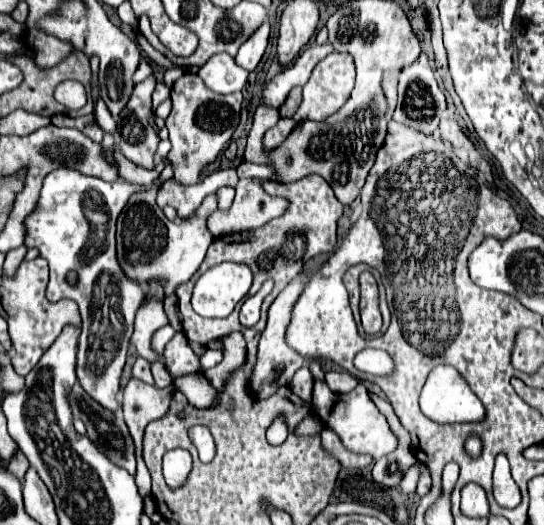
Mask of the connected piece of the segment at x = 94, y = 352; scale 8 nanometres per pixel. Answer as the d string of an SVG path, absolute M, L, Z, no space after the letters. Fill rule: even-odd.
M60 168L60 170L50 172L44 178L44 186L42 186L40 198L36 202L36 210L30 216L26 216L26 220L24 220L24 228L26 228L24 246L36 248L40 252L40 256L48 260L48 266L50 266L50 282L48 282L46 298L48 300L70 298L80 308L82 336L77 345L77 380L96 402L100 402L102 408L106 408L110 412L118 412L116 394L120 388L120 374L126 363L128 342L130 342L132 326L134 326L134 314L142 302L142 296L146 294L142 284L124 276L122 268L118 266L116 248L114 248L116 246L116 242L114 242L116 218L122 212L128 198L138 190L144 190L144 188L132 186L128 182L106 182L106 180L100 180L94 176L86 176L78 170ZM68 272L78 274L76 284L70 284L66 280Z

